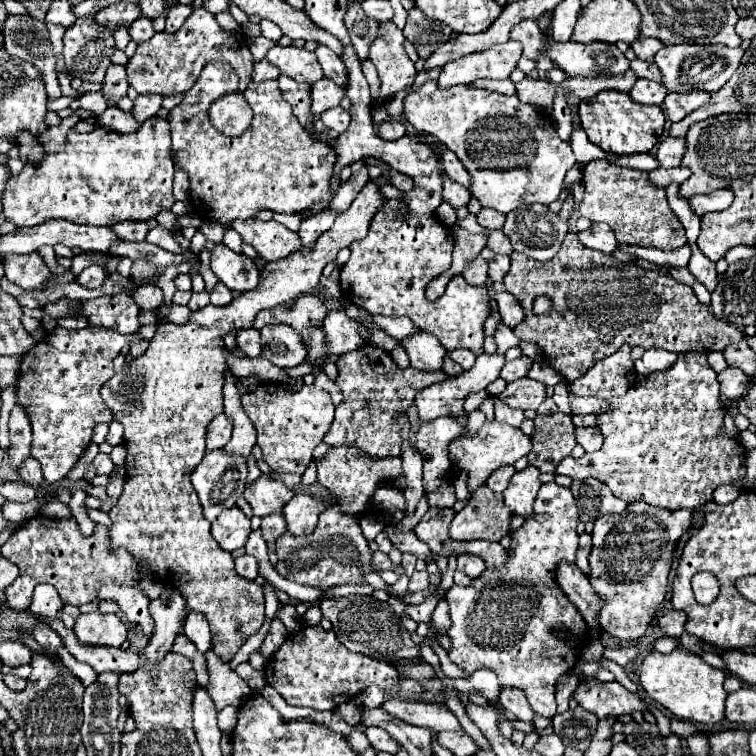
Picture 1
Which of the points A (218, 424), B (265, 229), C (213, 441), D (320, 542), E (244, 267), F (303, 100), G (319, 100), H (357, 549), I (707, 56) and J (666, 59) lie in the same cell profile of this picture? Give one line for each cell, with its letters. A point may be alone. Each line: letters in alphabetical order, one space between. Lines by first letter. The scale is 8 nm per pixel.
A C
B
D H
E
F
G
I J

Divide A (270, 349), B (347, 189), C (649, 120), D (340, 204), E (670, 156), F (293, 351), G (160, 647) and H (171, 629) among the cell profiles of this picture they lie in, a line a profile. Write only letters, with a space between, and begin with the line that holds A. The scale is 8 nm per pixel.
A F
B D
C
E
G H

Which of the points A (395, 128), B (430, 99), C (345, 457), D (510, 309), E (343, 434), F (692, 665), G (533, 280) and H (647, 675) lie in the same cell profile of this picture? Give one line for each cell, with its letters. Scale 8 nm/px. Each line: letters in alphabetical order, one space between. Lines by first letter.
A
B
C
D
E
F H
G

